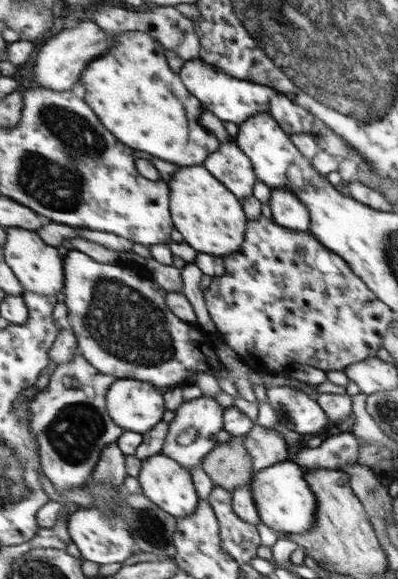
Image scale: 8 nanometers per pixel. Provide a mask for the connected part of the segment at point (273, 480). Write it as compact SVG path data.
M288 460L254 474L251 485L262 523L279 535L306 534L317 524L318 499L310 488L306 473L307 468Z

